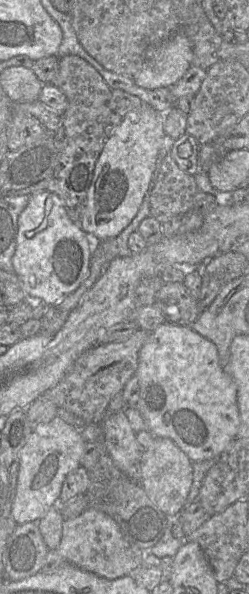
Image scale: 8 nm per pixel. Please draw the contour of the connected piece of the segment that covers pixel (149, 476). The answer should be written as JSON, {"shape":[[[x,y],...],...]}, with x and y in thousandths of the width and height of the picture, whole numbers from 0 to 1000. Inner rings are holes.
{"shape":[[[622,736],[610,749],[570,763],[558,783],[562,815],[606,843],[671,869],[715,867],[743,854],[775,811],[771,779],[675,737]]]}

